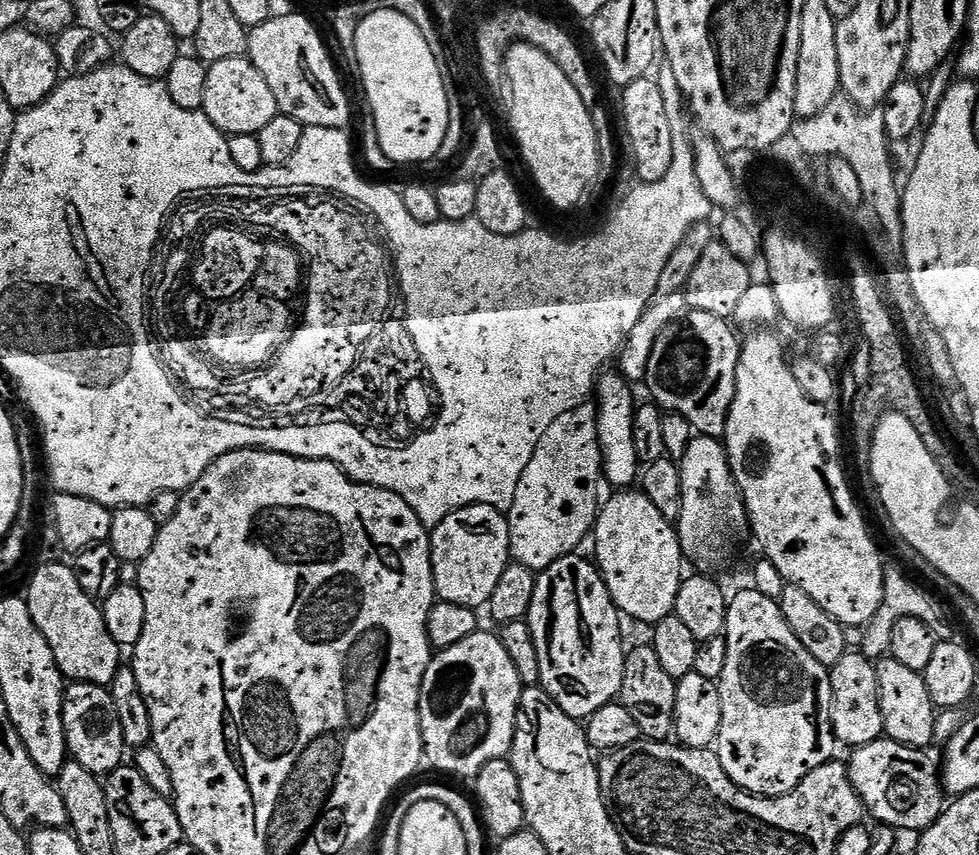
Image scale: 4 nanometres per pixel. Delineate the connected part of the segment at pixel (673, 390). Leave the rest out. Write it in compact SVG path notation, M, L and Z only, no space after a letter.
M691 310L685 311L680 319L675 320L654 342L654 350L650 354L646 385L657 408L665 413L673 412L686 422L690 422L693 433L701 436L723 437L728 425L728 415L736 393L736 375L740 361L741 341L736 341L732 333L733 325L722 318L714 318L714 314L702 314Z

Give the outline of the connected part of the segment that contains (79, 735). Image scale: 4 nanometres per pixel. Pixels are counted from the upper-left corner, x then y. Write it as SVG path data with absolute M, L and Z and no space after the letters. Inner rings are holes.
M69 683L64 690L62 714L71 759L101 778L125 763L126 745L122 722L118 722L118 706L114 706L112 693L105 685Z

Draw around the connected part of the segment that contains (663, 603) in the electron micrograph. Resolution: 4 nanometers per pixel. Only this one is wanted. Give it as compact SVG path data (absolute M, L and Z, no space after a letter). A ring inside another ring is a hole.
M620 490L608 501L603 501L594 525L596 556L594 563L600 569L600 577L606 582L612 600L625 617L641 620L647 626L655 626L662 618L673 615L682 579L680 567L685 567L684 553L680 550L680 538L673 521L662 516L658 507L650 502L643 491Z

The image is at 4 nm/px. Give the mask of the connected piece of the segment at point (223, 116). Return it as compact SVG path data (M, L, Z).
M239 56L226 58L226 62L218 62L209 67L202 110L210 118L210 122L214 122L216 129L229 137L238 134L256 135L262 130L262 126L270 123L270 118L277 116L280 107L266 78L258 74L251 60Z

